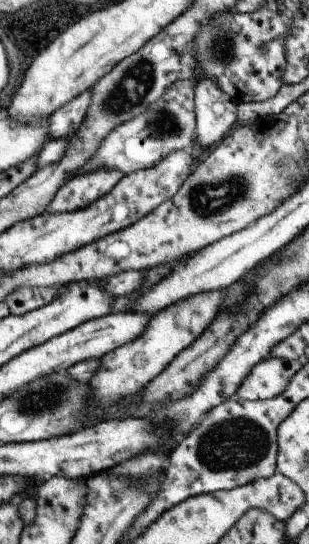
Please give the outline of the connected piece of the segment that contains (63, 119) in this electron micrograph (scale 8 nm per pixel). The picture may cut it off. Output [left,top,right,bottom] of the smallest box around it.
[47,88,91,139]

